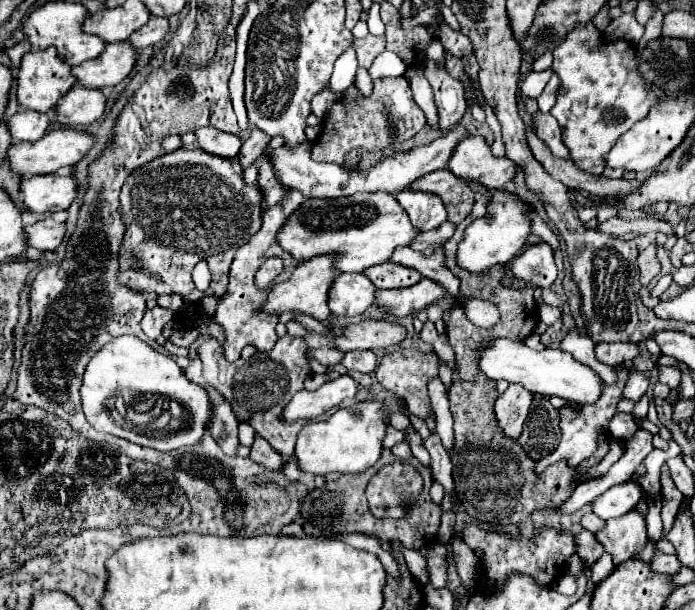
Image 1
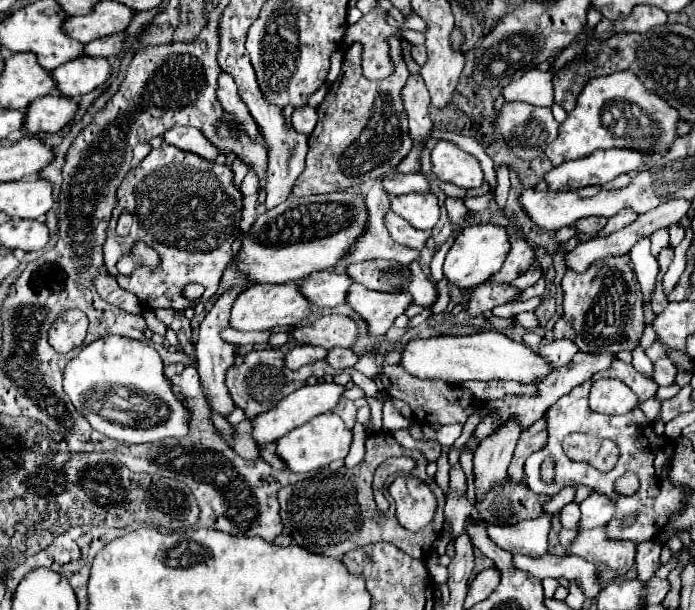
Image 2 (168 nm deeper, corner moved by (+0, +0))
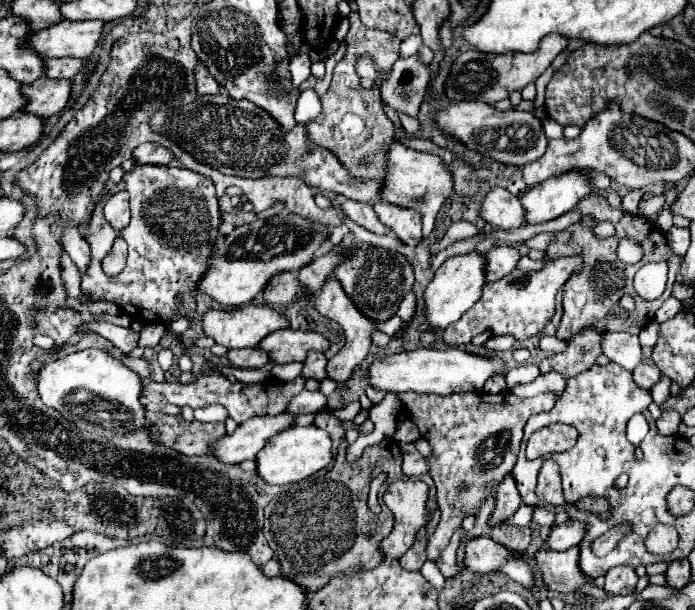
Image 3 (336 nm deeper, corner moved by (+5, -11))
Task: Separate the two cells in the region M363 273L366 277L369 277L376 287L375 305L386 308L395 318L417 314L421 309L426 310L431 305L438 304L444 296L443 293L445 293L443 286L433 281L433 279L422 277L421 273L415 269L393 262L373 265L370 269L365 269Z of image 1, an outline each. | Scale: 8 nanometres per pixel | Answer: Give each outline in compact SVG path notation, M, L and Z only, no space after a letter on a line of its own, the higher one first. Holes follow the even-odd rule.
M393 262L373 265L370 269L365 269L363 273L369 277L376 290L412 287L412 285L419 283L422 278L421 273L415 269Z
M422 277L419 283L412 287L376 290L376 306L386 308L395 318L406 317L426 310L433 304L438 304L445 290L439 283Z

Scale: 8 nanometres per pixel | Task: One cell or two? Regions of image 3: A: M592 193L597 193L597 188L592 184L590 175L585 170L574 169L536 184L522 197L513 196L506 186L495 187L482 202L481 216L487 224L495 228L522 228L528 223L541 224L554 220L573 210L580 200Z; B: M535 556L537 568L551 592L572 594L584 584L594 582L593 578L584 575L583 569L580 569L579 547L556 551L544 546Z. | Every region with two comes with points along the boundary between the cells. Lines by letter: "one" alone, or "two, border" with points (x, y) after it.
A: two, border (519, 197), (519, 201), (526, 210), (526, 220), (528, 222)
B: one

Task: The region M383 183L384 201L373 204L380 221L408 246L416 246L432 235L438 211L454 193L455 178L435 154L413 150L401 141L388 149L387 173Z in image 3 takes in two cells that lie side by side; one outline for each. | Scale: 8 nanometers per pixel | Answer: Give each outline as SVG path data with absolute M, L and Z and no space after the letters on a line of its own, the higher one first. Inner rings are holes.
M394 141L388 149L387 173L383 183L384 201L404 208L416 209L423 218L423 239L432 235L438 211L454 193L455 178L435 154L413 150L401 141Z
M386 201L373 204L380 221L408 246L416 246L423 241L423 218L416 209L404 208Z

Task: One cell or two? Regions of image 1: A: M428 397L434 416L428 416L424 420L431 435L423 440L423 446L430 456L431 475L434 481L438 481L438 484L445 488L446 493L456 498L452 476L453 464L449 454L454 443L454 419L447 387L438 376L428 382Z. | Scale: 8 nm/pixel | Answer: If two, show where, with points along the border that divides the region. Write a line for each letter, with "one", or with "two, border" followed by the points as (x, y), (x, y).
A: two, border (434, 416), (436, 433), (448, 453)

